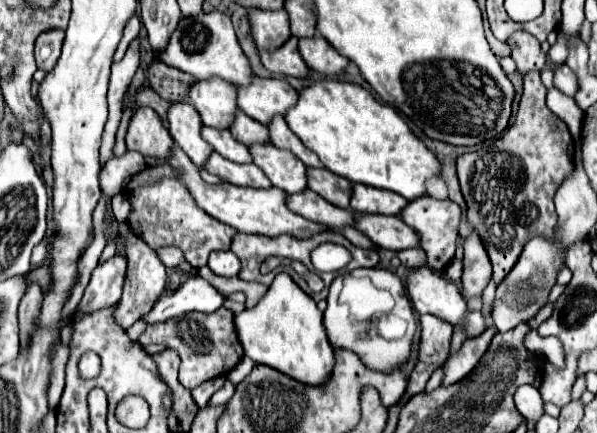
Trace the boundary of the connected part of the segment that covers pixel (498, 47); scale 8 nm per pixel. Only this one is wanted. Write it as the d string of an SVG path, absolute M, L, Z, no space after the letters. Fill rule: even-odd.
M485 20L485 36L487 36L487 42L491 44L491 50L493 50L497 56L509 56L509 54L511 54L511 46L509 46L509 42L501 42L501 40L497 40L497 38L491 34L487 20Z

